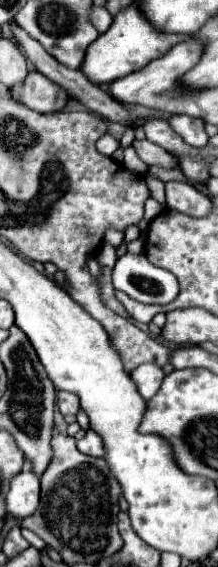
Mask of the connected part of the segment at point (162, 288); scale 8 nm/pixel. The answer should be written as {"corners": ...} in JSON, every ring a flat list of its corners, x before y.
{"corners":[[131,252,119,256,113,268,113,286,143,304,167,304,179,294,173,274,153,266,145,254]]}

